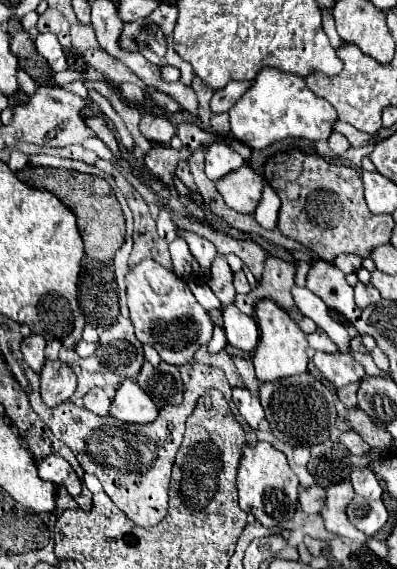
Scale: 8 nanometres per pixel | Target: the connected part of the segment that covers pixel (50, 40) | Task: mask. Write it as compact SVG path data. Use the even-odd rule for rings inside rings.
M39 33L35 47L37 47L39 55L45 57L51 71L65 71L67 69L67 59L65 59L63 47L53 33Z

